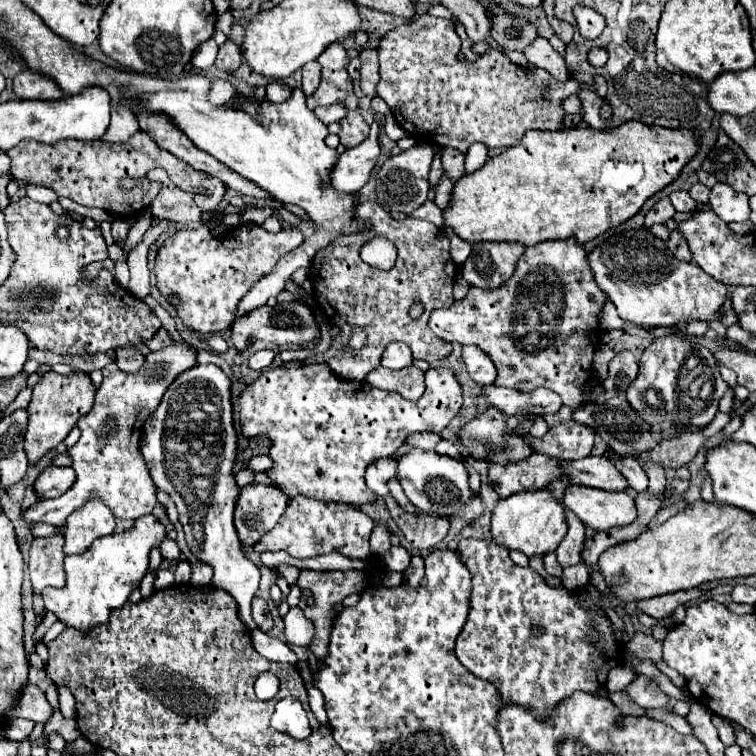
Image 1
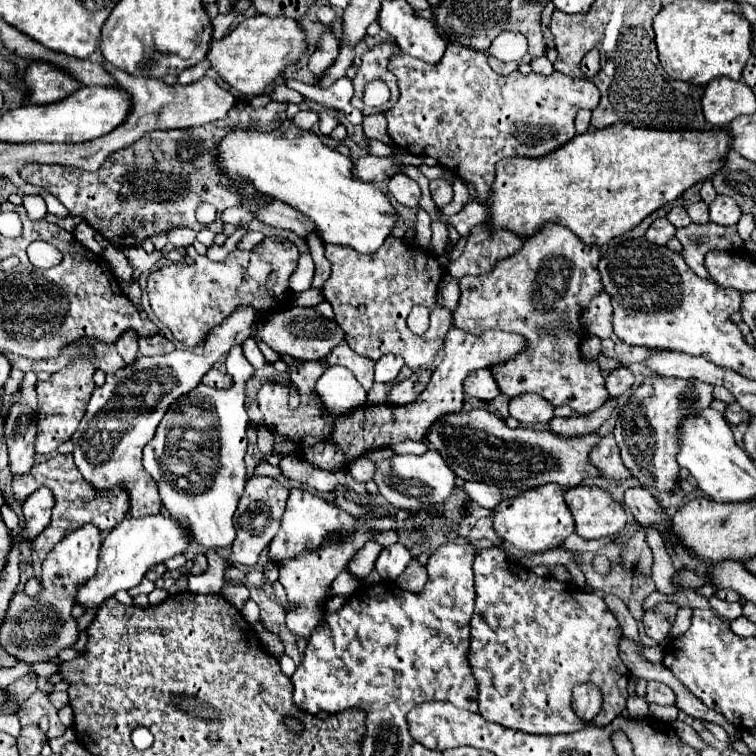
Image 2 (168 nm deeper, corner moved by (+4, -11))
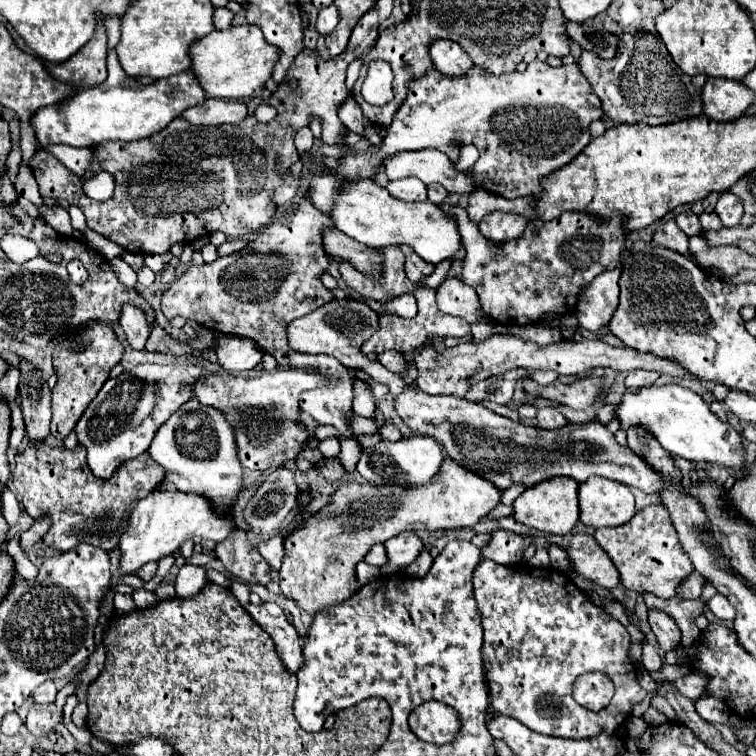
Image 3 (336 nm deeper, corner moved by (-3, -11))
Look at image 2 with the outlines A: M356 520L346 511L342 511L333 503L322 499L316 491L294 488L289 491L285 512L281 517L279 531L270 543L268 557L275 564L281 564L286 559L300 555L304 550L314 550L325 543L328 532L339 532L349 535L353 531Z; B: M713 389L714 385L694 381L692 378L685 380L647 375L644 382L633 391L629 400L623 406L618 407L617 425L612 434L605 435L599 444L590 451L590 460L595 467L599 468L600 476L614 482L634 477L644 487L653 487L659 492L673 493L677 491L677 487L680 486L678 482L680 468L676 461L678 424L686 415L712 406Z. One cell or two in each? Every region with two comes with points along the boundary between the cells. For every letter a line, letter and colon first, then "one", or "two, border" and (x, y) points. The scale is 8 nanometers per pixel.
A: one
B: two, border (612, 433), (618, 446), (622, 465), (631, 476)

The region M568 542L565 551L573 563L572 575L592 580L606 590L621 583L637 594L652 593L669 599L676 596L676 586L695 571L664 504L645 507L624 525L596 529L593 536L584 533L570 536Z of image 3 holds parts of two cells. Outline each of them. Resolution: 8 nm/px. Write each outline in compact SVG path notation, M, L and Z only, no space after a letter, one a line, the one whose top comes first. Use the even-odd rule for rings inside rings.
M664 504L645 507L624 525L596 529L593 537L614 563L622 586L637 594L652 593L656 597L669 599L676 596L676 586L695 571L692 561L681 547L677 531Z
M580 533L570 536L568 542L565 551L573 563L572 575L592 580L606 590L614 589L621 583L614 563L593 536Z

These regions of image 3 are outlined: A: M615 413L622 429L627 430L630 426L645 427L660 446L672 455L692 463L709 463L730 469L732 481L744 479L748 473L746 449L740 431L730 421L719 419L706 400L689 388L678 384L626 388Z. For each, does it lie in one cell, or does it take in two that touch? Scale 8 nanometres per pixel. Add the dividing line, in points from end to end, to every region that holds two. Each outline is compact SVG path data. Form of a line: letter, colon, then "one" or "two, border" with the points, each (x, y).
A: one

